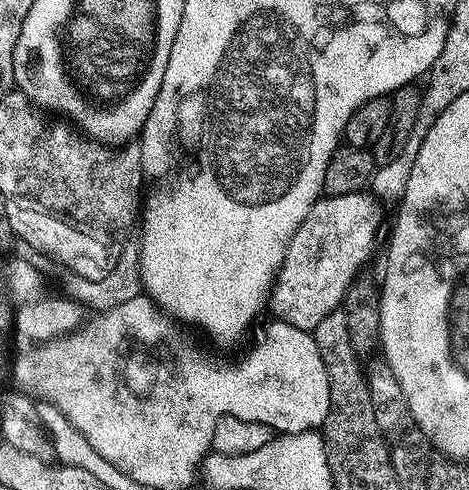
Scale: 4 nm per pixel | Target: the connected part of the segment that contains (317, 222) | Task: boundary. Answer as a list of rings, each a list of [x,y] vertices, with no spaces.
[[[332,195],[329,197],[319,197],[312,205],[312,209],[308,213],[308,217],[304,217],[304,221],[296,229],[296,233],[288,241],[286,252],[284,253],[284,261],[282,268],[279,269],[278,274],[274,276],[274,285],[270,288],[268,296],[269,310],[274,310],[273,318],[279,323],[287,323],[296,329],[304,329],[305,331],[313,332],[316,325],[320,325],[320,321],[324,321],[324,317],[328,317],[328,313],[339,310],[342,306],[342,298],[348,289],[351,280],[358,275],[359,271],[367,266],[366,262],[370,259],[370,250],[374,247],[374,235],[370,232],[370,219],[366,216],[364,208],[358,204],[359,200],[353,195]]]

